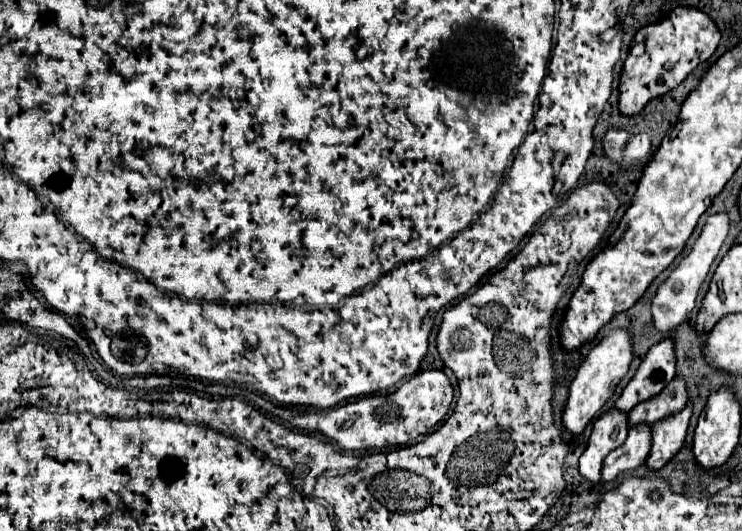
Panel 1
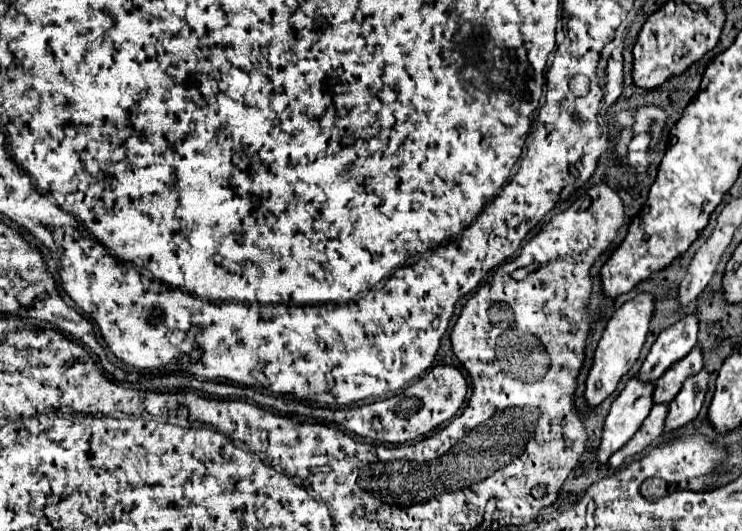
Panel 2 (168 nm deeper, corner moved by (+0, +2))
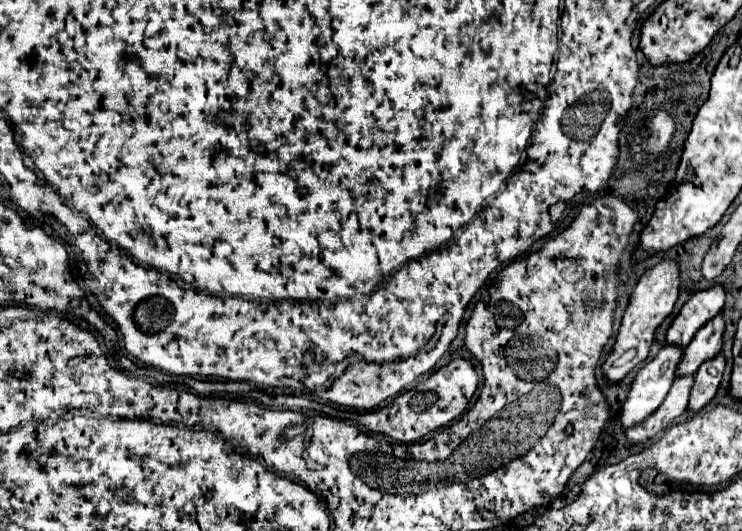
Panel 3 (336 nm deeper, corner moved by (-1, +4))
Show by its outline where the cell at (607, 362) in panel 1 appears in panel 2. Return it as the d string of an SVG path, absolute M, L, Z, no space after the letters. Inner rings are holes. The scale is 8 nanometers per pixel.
M641 292L635 298L627 300L621 308L615 310L611 320L605 326L605 332L597 344L593 366L587 376L587 388L585 388L585 398L591 406L601 404L609 394L615 392L619 380L631 370L631 366L637 362L641 348L645 344L647 332L649 332L649 322L655 312L655 296Z

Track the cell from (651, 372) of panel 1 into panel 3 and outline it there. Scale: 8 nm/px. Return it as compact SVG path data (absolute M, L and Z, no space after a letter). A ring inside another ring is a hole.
M720 286L696 292L668 328L666 344L686 348L694 334L720 312L720 306L724 306L724 290L720 290Z

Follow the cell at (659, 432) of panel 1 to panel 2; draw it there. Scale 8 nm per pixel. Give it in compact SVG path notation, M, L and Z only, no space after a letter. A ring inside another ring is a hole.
M701 370L699 374L689 376L683 382L681 392L671 400L671 408L669 408L669 416L667 416L667 424L665 424L667 432L673 432L697 418L697 414L703 406L703 400L705 400L705 392L695 394L695 384L699 384L705 390L707 382L709 382L707 370Z

